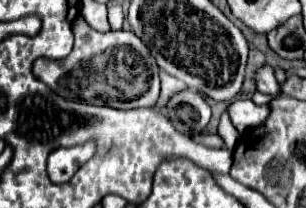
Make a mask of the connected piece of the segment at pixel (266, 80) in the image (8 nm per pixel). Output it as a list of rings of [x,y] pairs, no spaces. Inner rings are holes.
[[[265,64],[265,66],[255,70],[255,86],[263,94],[277,94],[279,92],[277,80],[273,76],[273,68],[269,64]]]

